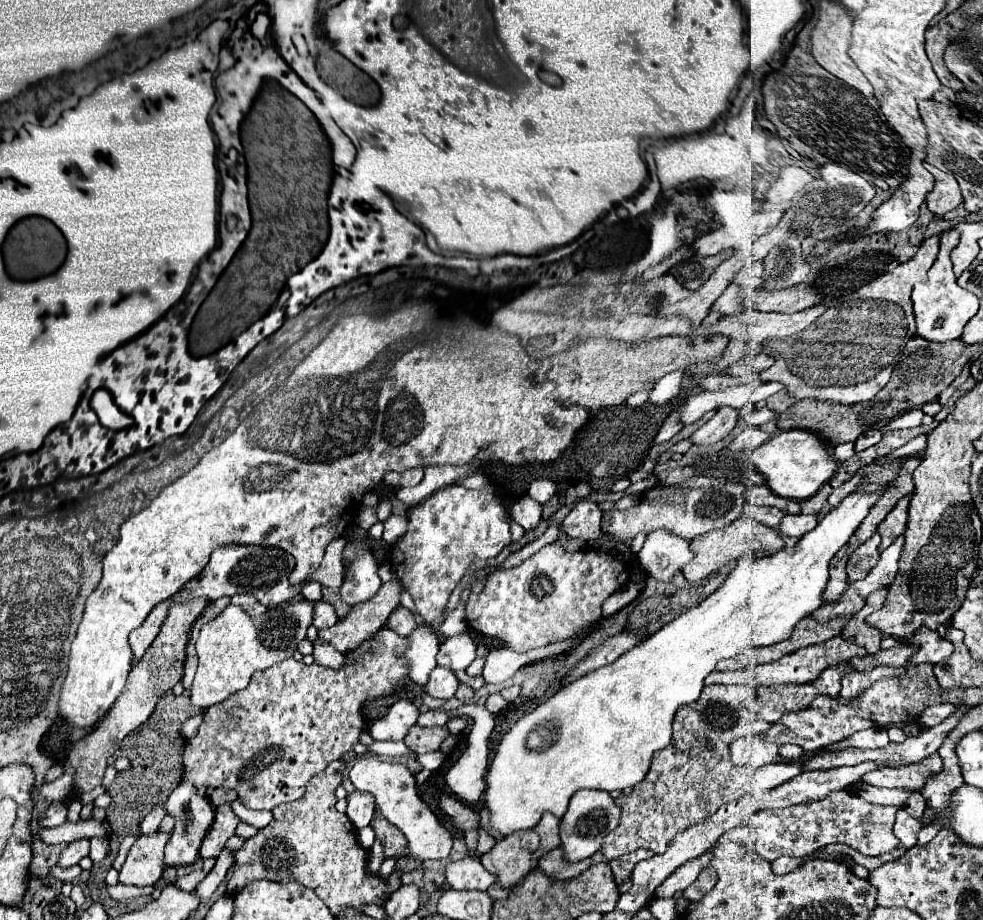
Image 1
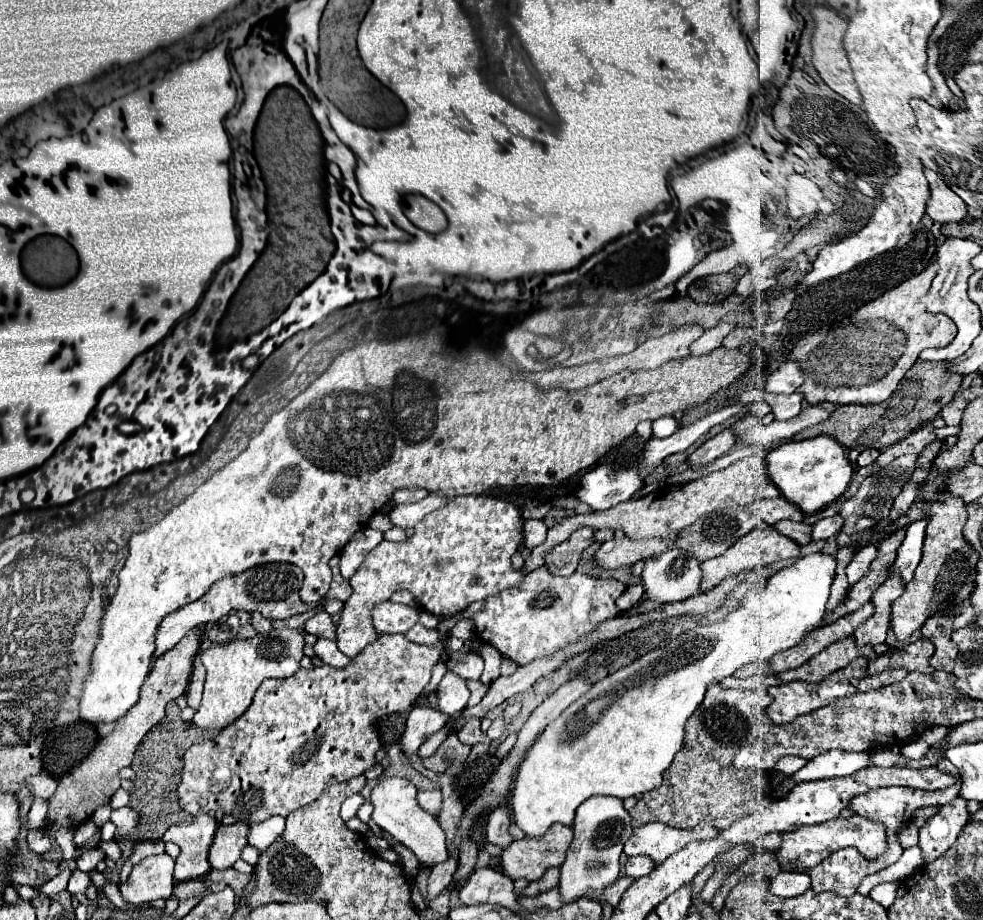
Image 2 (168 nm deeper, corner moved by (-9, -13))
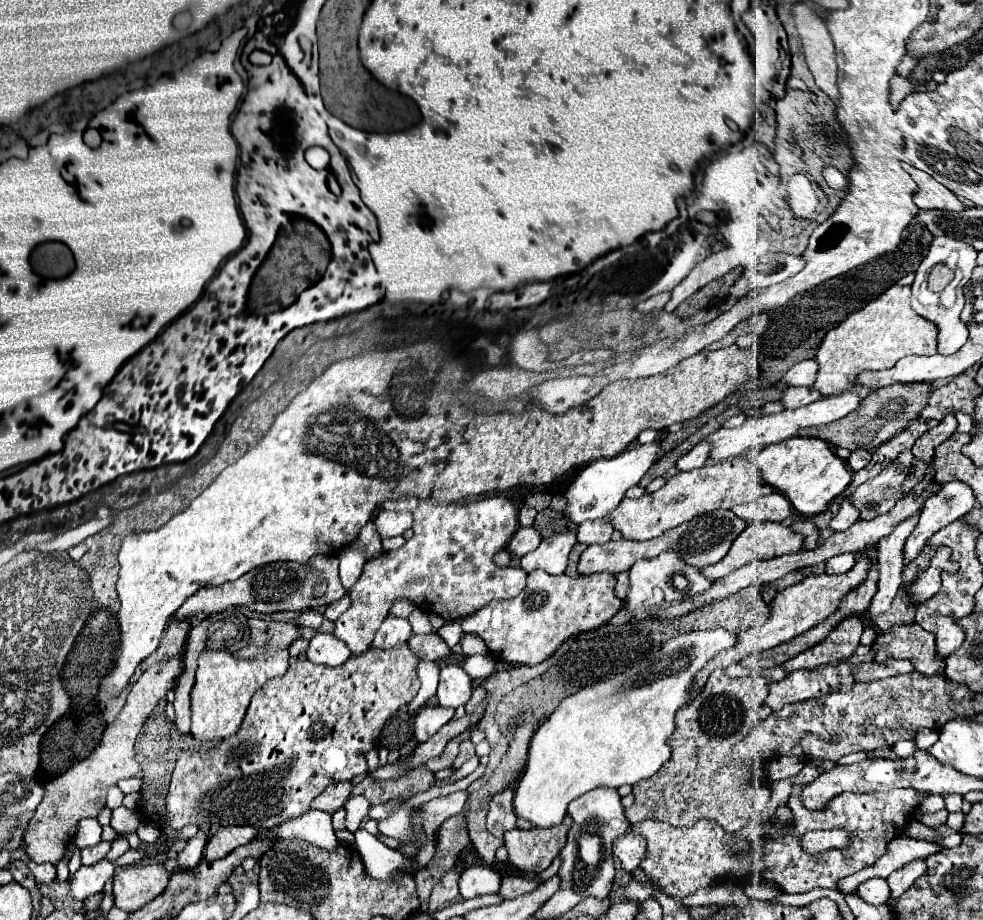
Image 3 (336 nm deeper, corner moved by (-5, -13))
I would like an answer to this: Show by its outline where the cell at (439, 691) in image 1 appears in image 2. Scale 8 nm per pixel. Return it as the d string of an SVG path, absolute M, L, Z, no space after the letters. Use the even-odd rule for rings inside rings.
M447 671L447 675L443 677L437 689L437 697L439 697L439 711L453 717L467 707L469 689L459 675L453 675L451 671Z

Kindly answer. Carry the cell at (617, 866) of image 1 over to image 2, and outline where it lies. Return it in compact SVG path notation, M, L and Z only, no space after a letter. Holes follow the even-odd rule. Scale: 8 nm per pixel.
M637 855L637 857L629 857L627 859L627 865L625 865L625 875L627 877L633 877L633 879L639 879L639 877L645 877L653 871L655 863L651 857L645 857L645 855Z

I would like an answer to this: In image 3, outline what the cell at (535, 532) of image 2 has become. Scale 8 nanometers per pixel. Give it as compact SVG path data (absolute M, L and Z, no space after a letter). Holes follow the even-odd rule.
M519 527L509 541L509 551L517 557L523 557L535 547L539 547L539 543L541 543L541 535L535 527Z

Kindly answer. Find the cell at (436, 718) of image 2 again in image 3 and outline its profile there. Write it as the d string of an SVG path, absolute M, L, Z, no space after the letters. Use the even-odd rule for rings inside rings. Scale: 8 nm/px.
M421 707L417 717L415 717L415 739L427 741L431 739L445 723L453 719L455 709L445 709L445 707Z

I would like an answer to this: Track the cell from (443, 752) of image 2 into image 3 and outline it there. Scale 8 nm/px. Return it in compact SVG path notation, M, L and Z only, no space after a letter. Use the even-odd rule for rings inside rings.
M451 739L439 757L429 759L427 767L429 767L433 773L437 773L437 771L441 771L441 769L449 769L449 767L453 765L457 753L459 753L459 741L457 741L457 739Z

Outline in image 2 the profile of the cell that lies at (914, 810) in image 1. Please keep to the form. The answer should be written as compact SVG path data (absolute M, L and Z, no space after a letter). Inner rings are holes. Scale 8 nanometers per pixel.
M921 807L921 809L917 809L915 815L913 815L913 823L915 823L917 827L921 827L931 815L937 813L937 809L939 809L939 807Z

